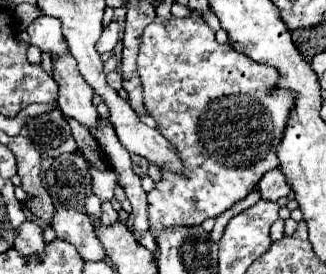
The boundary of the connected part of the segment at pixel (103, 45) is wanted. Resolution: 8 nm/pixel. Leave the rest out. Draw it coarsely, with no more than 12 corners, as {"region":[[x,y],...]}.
{"region":[[119,24],[103,28],[95,48],[99,54],[111,52],[119,40]]}

